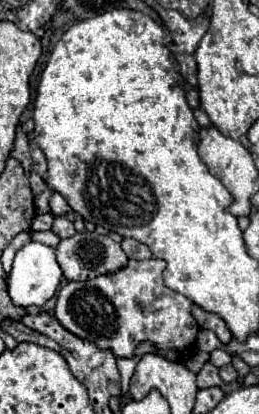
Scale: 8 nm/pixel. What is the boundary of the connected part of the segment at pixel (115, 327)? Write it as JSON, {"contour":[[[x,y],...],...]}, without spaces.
{"contour":[[[129,259],[127,267],[123,267],[117,273],[99,275],[89,281],[69,281],[59,291],[55,319],[79,339],[91,341],[99,349],[109,349],[113,351],[115,357],[133,357],[135,345],[151,341],[155,345],[153,353],[163,355],[169,361],[183,361],[183,357],[187,357],[195,349],[195,337],[199,333],[199,325],[191,315],[193,303],[187,297],[165,287],[163,269],[165,263],[159,259],[147,259],[147,261]]]}

